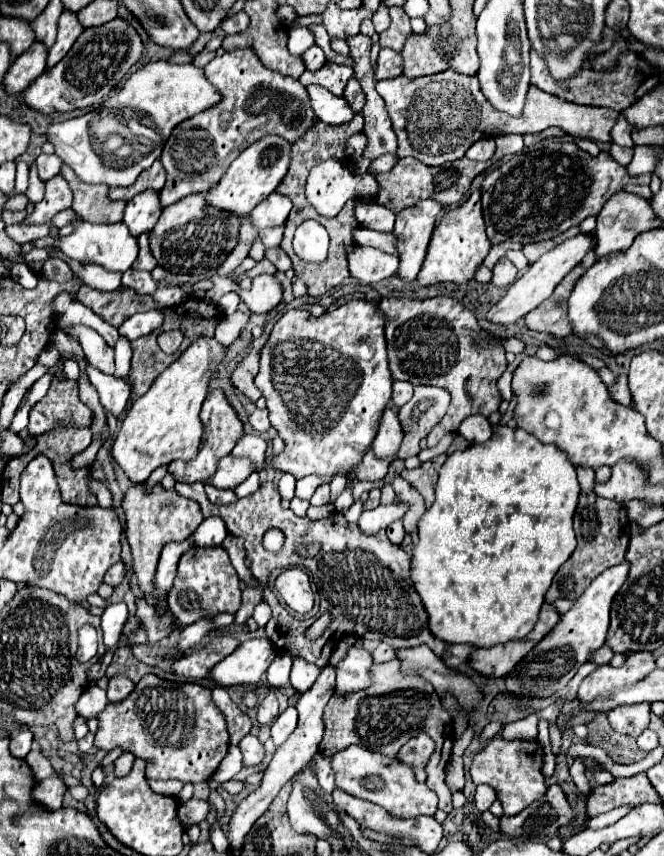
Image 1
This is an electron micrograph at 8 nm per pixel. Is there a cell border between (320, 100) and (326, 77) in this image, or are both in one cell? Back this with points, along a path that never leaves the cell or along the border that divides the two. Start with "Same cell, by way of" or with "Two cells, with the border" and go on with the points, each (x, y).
Two cells, with the border (305, 85), (317, 84), (321, 87), (324, 87), (325, 89), (328, 89), (331, 93), (336, 95), (336, 97), (344, 97)

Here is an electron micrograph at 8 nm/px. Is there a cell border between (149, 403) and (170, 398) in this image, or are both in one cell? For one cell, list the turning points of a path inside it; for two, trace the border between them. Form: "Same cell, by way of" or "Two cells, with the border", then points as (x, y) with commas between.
Same cell, by way of (159, 399)

